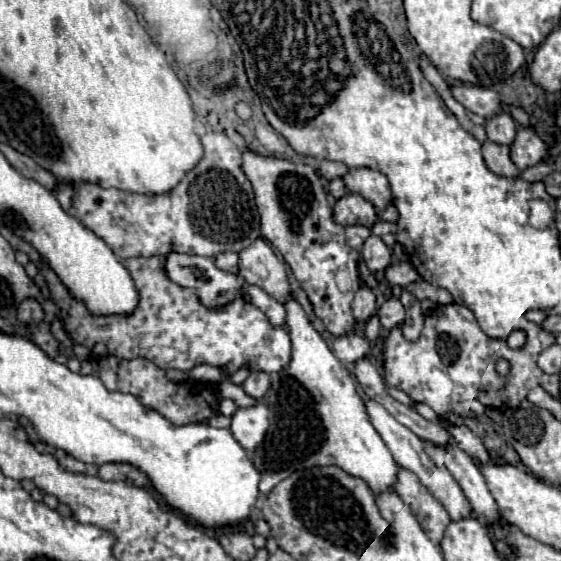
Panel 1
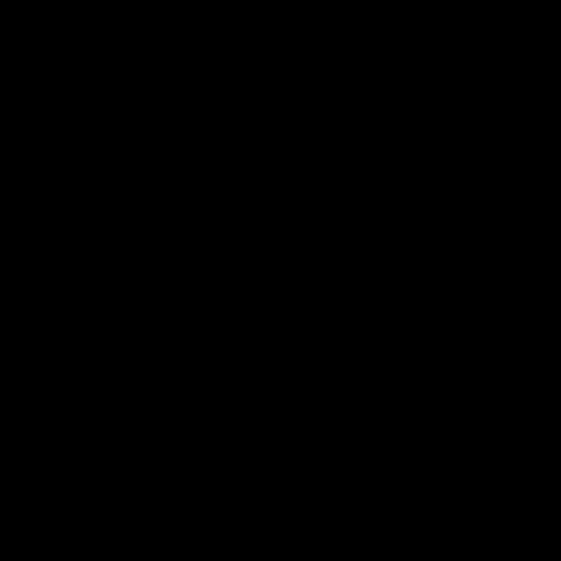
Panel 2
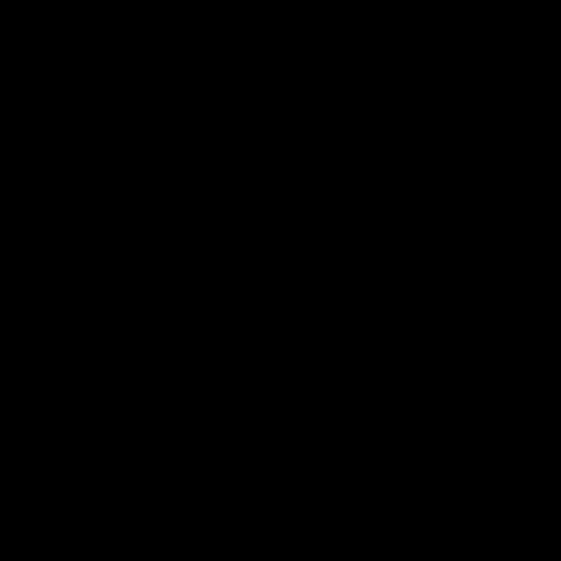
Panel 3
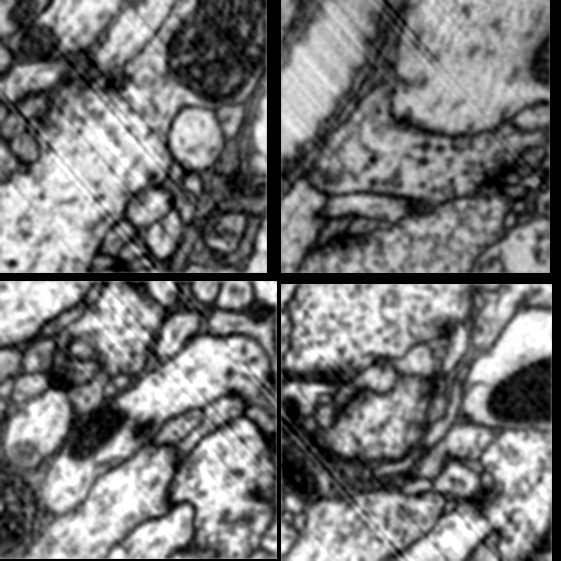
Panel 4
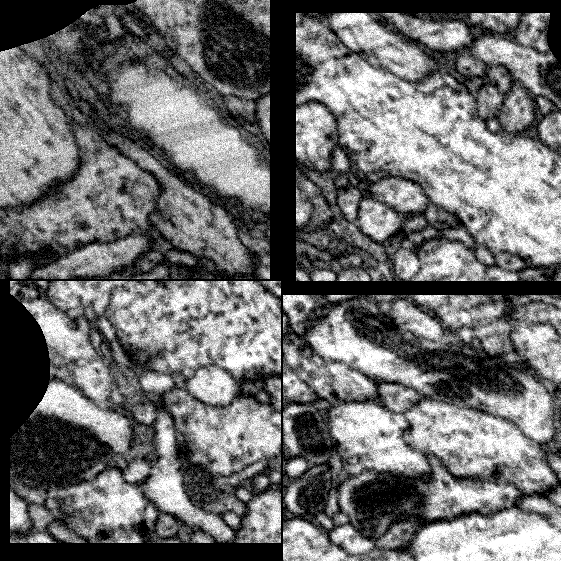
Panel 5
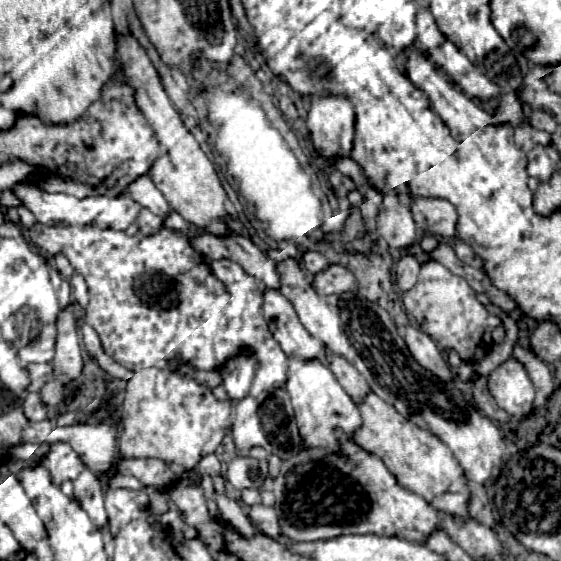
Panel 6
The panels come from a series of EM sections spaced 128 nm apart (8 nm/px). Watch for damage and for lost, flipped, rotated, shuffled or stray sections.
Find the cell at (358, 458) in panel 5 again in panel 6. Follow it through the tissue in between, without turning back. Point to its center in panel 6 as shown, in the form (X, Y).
(321, 406)

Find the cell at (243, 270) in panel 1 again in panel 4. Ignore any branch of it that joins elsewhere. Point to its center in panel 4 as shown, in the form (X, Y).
(389, 207)

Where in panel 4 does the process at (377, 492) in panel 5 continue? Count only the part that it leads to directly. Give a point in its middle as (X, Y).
(148, 544)

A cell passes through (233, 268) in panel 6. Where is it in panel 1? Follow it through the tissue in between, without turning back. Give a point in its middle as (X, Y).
(249, 426)

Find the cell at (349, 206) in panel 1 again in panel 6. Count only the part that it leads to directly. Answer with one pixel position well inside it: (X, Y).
(437, 216)

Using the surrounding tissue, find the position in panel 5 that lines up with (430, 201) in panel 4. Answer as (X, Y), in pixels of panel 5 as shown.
(94, 263)

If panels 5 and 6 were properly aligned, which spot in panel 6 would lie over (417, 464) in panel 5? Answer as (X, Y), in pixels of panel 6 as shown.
(365, 476)

